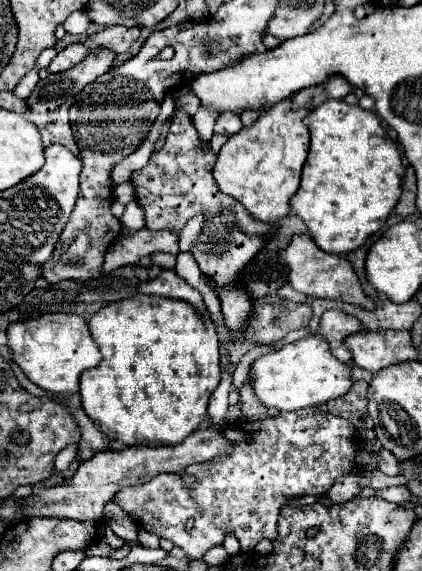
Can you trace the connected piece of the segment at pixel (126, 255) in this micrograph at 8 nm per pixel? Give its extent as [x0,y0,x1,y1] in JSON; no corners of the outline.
[102,228,178,274]

